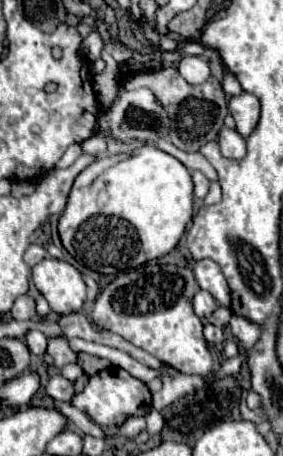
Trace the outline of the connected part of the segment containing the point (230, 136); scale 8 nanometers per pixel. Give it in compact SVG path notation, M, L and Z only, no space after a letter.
M223 128L219 134L219 146L225 158L241 160L245 156L245 138L239 136L235 130Z

